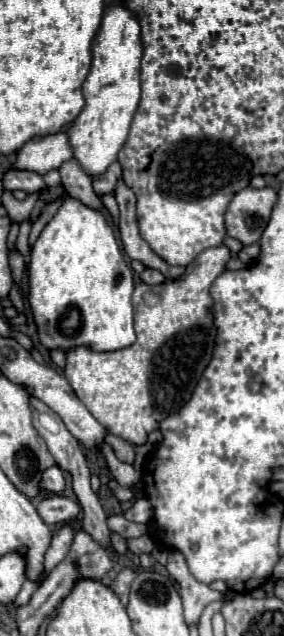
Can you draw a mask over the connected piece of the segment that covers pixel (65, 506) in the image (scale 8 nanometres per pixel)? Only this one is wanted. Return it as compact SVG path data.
M49 496L37 504L37 510L39 510L41 518L45 520L45 524L57 526L57 524L65 524L69 520L75 520L81 512L81 506L77 500Z

